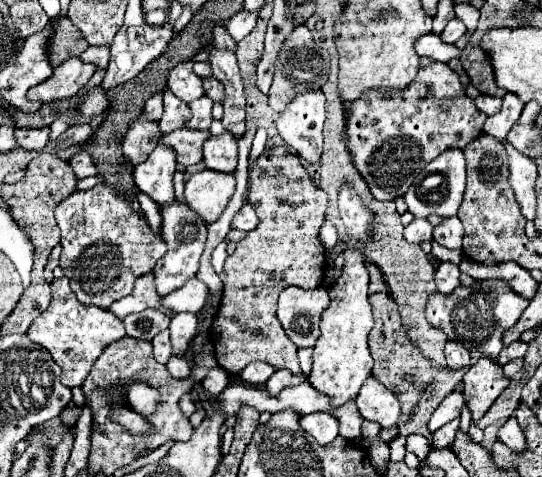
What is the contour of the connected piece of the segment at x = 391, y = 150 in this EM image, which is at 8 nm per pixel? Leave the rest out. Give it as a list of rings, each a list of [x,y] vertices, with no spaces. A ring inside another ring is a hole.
[[[430,63],[422,67],[416,79],[400,91],[370,89],[356,101],[352,101],[344,119],[344,143],[352,155],[352,163],[370,187],[370,193],[378,201],[394,201],[402,197],[414,183],[414,177],[446,149],[464,149],[482,133],[486,115],[476,109],[474,101],[466,97],[458,75],[446,63]]]

